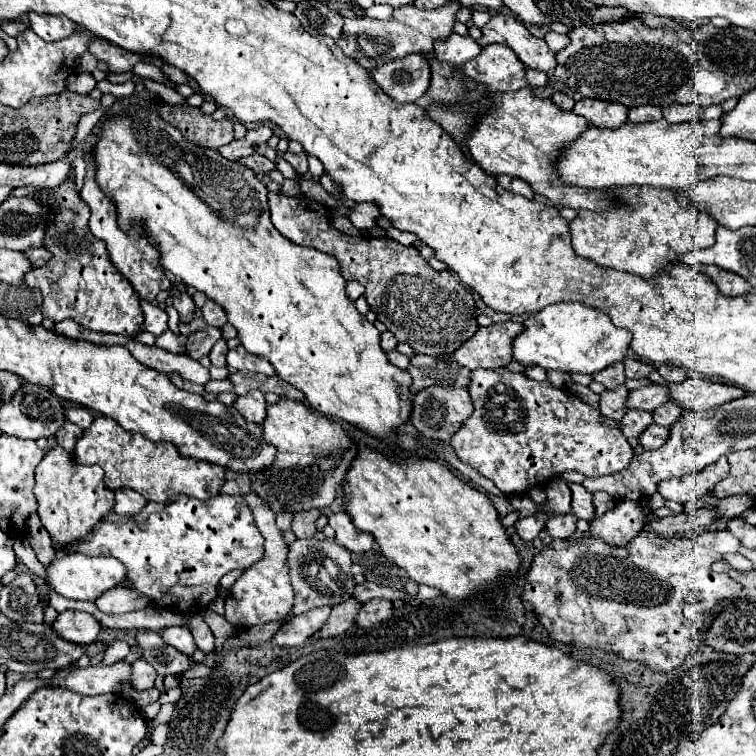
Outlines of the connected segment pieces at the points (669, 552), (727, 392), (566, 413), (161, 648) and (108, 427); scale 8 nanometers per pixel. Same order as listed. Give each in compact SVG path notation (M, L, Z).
M642 529L628 545L624 547L616 547L616 545L608 545L604 539L598 539L594 535L580 535L580 539L576 537L570 537L570 539L554 539L550 545L546 545L532 561L526 577L524 577L524 585L522 585L522 595L520 599L524 603L530 603L534 613L538 615L540 623L548 629L548 633L556 639L556 641L564 641L564 643L574 643L576 647L598 647L598 649L606 649L606 651L614 651L618 655L622 655L624 659L632 659L632 661L642 661L646 663L650 669L654 671L670 671L670 669L676 669L680 667L686 657L698 647L700 639L702 639L702 633L706 631L710 619L718 613L718 603L724 603L732 597L736 597L740 583L732 581L726 573L714 573L710 569L710 565L714 561L718 561L720 555L714 553L714 551L708 551L708 549L702 549L698 547L692 539L686 539L686 537L674 537L674 539L664 539L664 537L658 537L656 533L652 531L646 531Z
M690 377L682 383L664 383L664 387L668 387L670 391L670 401L692 411L706 411L710 407L722 405L746 395L736 385L716 383L710 379L690 379Z
M506 367L476 369L472 371L470 379L472 381L468 391L474 403L474 413L454 433L450 445L454 447L460 461L478 469L504 495L520 495L530 487L542 485L548 479L562 475L568 469L580 471L586 477L606 477L626 469L630 459L634 457L634 451L624 433L602 423L602 413L598 407L580 401L572 391L554 387L548 379L534 381L528 379L524 373L512 373Z
M146 631L136 635L136 645L142 649L142 657L156 669L158 675L176 675L182 677L190 669L190 657L166 645L160 633Z
M98 415L94 419L94 423L78 439L76 449L74 449L74 459L80 465L100 465L106 471L104 481L106 481L108 489L114 491L114 489L120 489L120 487L128 487L128 489L138 491L148 501L156 501L156 503L166 503L174 493L186 493L186 495L196 497L196 499L210 499L210 497L220 493L220 487L226 481L226 467L210 463L210 461L184 457L184 455L180 455L180 451L172 443L168 443L168 441L152 443L150 439L144 439L138 433L124 431L114 419L110 419L106 415Z

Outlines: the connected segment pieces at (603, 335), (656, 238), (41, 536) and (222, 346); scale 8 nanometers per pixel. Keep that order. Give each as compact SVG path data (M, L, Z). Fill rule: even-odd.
M580 301L554 303L542 311L530 315L524 323L524 331L514 339L514 359L524 367L540 365L544 369L558 369L566 373L596 373L608 365L624 361L630 351L632 333L618 329L604 311L592 309Z
M624 187L620 191L622 191L622 199L628 201L626 207L618 205L606 213L580 209L576 219L570 221L572 247L576 255L602 263L604 267L612 267L612 269L636 273L644 279L652 279L658 277L666 265L678 263L680 255L690 253L692 249L706 249L714 243L716 223L712 223L712 219L708 219L708 215L704 215L702 211L696 211L696 207L682 207L672 191L654 189L654 187Z
M32 515L28 519L26 531L28 531L28 541L34 547L34 553L36 553L38 561L48 565L56 557L56 549L52 545L52 537L48 535L48 531L44 531L44 527L42 527L42 523L36 515Z
M220 339L220 341L212 347L212 351L210 351L210 361L212 361L212 365L214 365L214 367L228 367L226 355L228 355L228 345L226 345L224 339Z

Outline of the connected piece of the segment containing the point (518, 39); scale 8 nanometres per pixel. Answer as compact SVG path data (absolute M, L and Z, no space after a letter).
M494 15L482 27L478 45L486 47L490 43L502 43L510 47L528 69L550 71L556 67L554 53L550 51L546 41L530 35L530 31L510 15Z

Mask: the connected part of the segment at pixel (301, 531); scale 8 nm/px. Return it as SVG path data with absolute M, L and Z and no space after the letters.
M318 509L312 511L300 511L294 515L292 519L292 531L296 535L296 539L312 539L316 535L316 521L320 517Z

